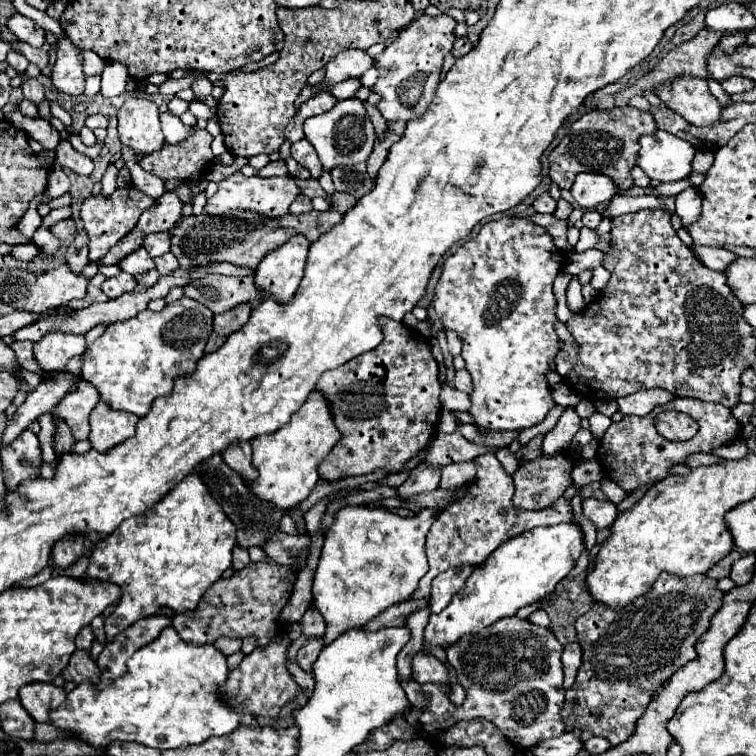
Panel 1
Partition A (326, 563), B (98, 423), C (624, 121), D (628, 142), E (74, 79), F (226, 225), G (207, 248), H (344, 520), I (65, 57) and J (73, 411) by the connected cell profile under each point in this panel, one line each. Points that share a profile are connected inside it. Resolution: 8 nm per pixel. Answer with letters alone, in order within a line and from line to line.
A H
B
C D
E I
F G
J

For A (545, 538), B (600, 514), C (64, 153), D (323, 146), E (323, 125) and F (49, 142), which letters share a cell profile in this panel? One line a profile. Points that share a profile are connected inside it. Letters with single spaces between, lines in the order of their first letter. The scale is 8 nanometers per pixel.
A
B
C
D E
F

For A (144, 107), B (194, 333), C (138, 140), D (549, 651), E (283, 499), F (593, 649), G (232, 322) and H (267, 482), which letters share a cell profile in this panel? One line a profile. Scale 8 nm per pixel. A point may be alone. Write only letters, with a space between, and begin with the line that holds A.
A C
B
D
E H
F
G

